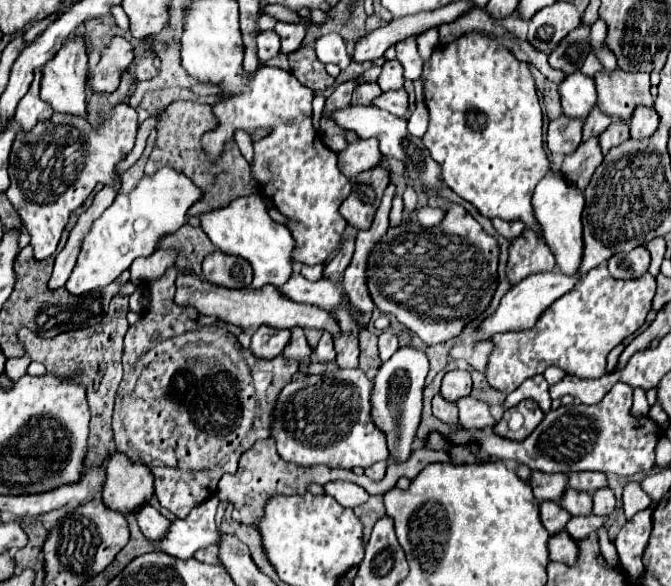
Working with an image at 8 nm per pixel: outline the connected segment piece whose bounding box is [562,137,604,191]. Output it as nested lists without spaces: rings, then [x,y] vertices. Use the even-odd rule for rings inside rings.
[[[588,139],[584,143],[580,143],[580,147],[566,155],[562,161],[562,175],[574,185],[578,187],[578,191],[584,191],[594,175],[594,171],[600,167],[604,155],[600,151],[598,139]]]

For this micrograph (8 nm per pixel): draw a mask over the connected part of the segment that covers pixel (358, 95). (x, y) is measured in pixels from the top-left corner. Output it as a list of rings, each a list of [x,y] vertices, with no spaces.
[[[362,83],[352,95],[352,105],[372,105],[372,99],[376,99],[378,95],[382,95],[378,83]]]

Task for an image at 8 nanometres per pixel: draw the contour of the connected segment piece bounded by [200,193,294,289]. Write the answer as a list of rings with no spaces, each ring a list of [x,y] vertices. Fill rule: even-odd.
[[[260,193],[238,197],[228,207],[214,209],[210,213],[200,215],[200,221],[202,221],[202,229],[206,231],[210,241],[216,245],[216,249],[228,255],[244,257],[252,265],[254,269],[252,287],[258,289],[268,283],[282,287],[282,283],[290,279],[294,269],[294,259],[292,259],[294,237],[290,235],[290,229],[286,225],[280,225],[270,219],[268,207]]]

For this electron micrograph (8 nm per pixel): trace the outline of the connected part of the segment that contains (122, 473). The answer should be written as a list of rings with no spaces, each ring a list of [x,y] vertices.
[[[116,451],[108,457],[106,483],[102,501],[106,507],[122,515],[136,513],[154,495],[154,479],[150,469],[142,463],[132,463],[124,453]]]

